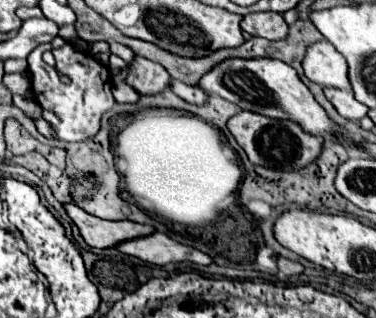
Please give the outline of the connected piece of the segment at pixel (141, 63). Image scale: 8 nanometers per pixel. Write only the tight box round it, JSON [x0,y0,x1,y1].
[126,56,170,94]

